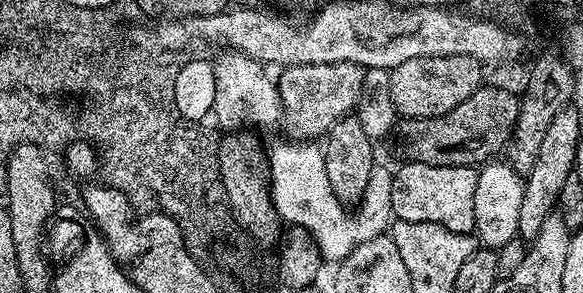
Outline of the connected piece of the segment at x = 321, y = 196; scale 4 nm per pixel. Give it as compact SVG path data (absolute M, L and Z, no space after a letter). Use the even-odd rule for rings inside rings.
M289 141L274 143L268 149L268 182L270 199L283 224L306 232L318 248L323 260L341 261L346 259L364 241L375 239L391 226L392 185L389 181L382 183L382 171L374 170L372 181L362 195L358 211L347 209L336 197L332 185L328 185L326 156L323 148L314 141Z

